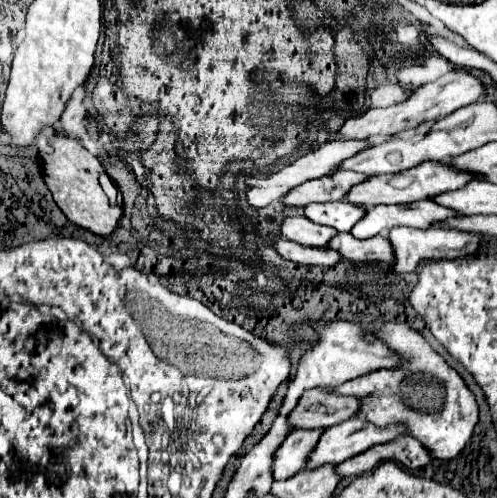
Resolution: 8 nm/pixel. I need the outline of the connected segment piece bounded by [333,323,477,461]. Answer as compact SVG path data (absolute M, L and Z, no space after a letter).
M375 323L371 325L371 329L383 329L383 335L379 339L383 339L385 343L391 343L391 347L403 355L403 365L399 369L379 369L375 373L363 375L355 381L347 381L339 387L335 387L333 391L339 395L357 395L361 399L361 415L365 415L371 423L375 425L389 425L389 423L399 423L403 421L409 429L407 433L411 433L413 437L419 437L419 441L423 441L423 445L429 445L431 449L431 457L433 459L453 459L461 453L461 449L467 445L467 441L473 435L473 427L477 423L477 401L475 395L471 393L471 389L465 385L465 381L461 379L461 375L447 365L447 361L437 355L429 343L411 327L403 325L403 323Z

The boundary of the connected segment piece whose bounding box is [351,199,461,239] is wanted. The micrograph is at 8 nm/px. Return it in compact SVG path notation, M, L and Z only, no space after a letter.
M427 199L415 201L411 205L377 205L367 209L367 215L351 229L351 235L367 239L379 233L387 233L399 225L427 229L433 227L433 223L441 223L451 217L461 217L461 215L449 207L445 209L443 205Z

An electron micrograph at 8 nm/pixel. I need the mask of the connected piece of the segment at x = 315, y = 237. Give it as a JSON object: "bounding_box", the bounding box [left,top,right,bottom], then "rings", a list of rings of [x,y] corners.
{"bounding_box":[281,215,337,247],"rings":[[[293,215],[293,217],[287,217],[283,223],[281,223],[281,235],[285,239],[291,239],[295,243],[301,243],[301,245],[309,245],[309,247],[321,247],[321,245],[327,245],[335,235],[337,231],[327,227],[327,225],[317,225],[313,221],[309,221],[305,215]]]}

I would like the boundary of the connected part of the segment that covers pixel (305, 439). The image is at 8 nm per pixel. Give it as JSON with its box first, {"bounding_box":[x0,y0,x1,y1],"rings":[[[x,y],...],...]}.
{"bounding_box":[273,429,325,481],"rings":[[[295,429],[295,431],[291,431],[287,435],[285,443],[279,447],[273,477],[277,481],[287,479],[287,477],[293,477],[297,471],[305,469],[323,431],[325,429]]]}

